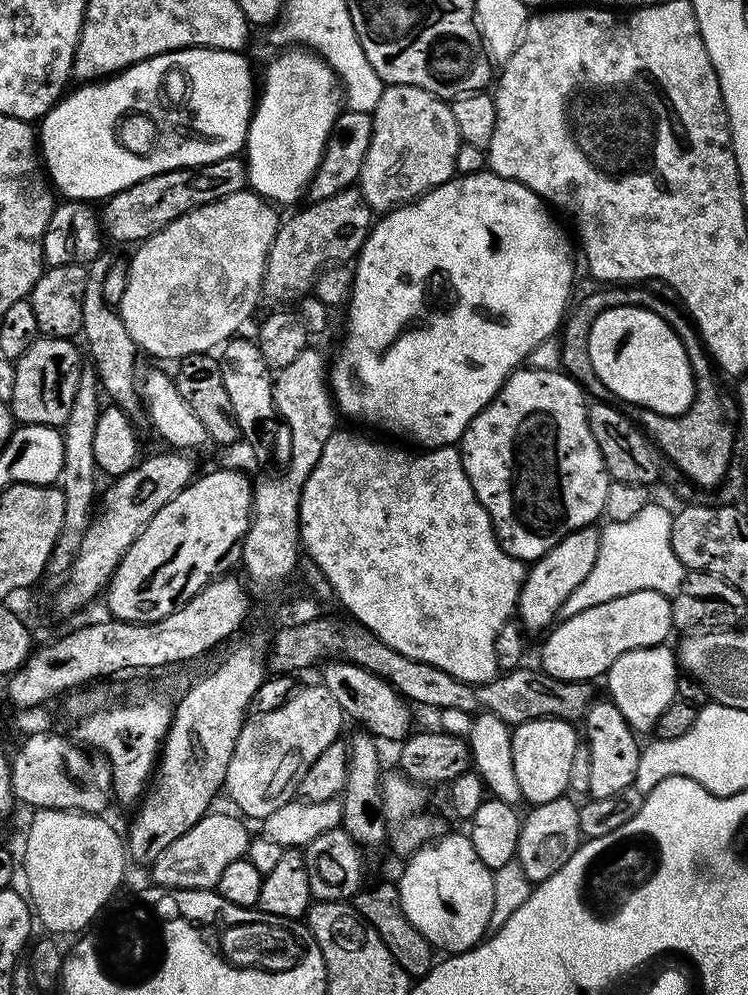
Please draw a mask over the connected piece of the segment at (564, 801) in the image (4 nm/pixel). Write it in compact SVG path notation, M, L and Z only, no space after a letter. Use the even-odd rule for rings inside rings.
M565 794L554 798L554 802L542 802L531 809L529 816L523 817L520 825L520 837L516 847L515 863L526 874L526 878L533 885L540 884L550 874L558 874L570 858L580 849L582 837L578 826L578 814L580 813L577 801L572 801L571 795Z

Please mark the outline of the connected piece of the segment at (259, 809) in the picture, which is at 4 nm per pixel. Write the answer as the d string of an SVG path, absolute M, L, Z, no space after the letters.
M323 683L299 688L274 710L245 719L230 758L224 784L226 794L237 803L240 814L253 816L256 822L288 803L305 770L326 746L341 739L340 727L346 724L343 710Z

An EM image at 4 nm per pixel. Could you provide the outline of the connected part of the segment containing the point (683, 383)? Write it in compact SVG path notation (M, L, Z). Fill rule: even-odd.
M634 306L606 309L598 318L594 318L594 324L590 326L589 350L594 372L612 396L614 394L628 404L637 404L640 410L663 416L680 416L692 404L696 393L693 361L688 359L678 334L674 334L674 330L666 326L658 314Z

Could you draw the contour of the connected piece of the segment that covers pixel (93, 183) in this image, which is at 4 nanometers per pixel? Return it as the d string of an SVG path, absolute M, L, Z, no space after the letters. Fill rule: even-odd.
M179 48L177 52L167 52L132 64L123 72L99 82L84 82L76 86L80 88L73 87L67 95L56 101L56 105L42 117L38 124L38 151L53 189L61 197L70 200L103 202L118 190L126 190L126 186L134 186L134 182L142 182L154 174L162 174L166 170L175 168L200 168L204 164L237 155L245 147L248 124L252 120L252 109L258 99L258 80L257 77L256 80L252 77L252 68L244 55L243 51L227 52L217 48Z

